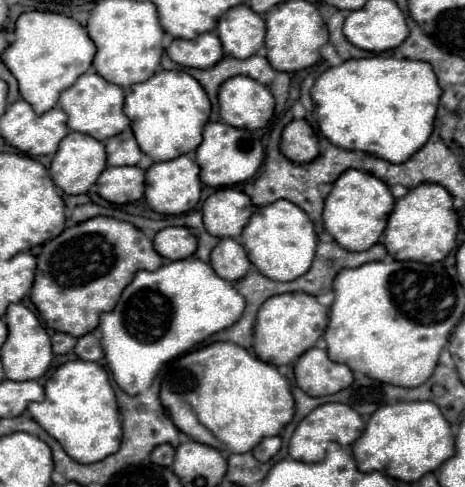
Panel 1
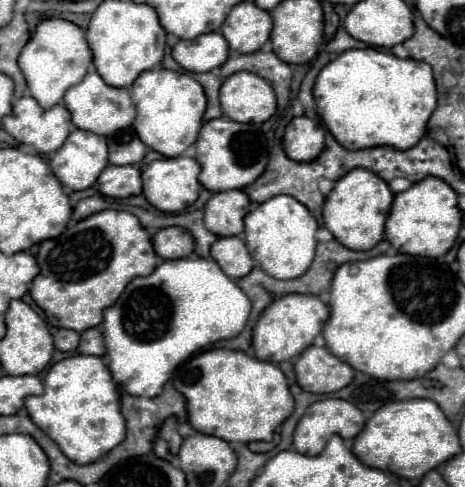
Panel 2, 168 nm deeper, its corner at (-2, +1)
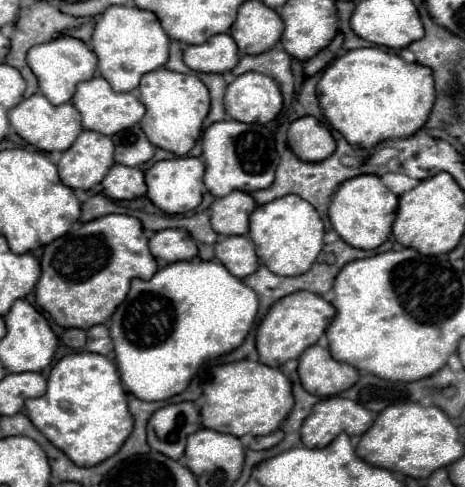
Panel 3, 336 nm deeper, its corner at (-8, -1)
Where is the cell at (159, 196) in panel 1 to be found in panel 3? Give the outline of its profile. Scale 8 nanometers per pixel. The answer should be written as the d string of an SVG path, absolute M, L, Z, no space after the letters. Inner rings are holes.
M174 157L174 159L158 161L146 171L148 199L158 209L162 209L164 213L170 213L170 215L192 211L202 201L202 193L204 193L202 177L204 177L204 163L198 157Z

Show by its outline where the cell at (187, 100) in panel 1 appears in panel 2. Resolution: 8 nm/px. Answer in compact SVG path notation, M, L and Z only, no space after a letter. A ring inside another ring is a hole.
M150 69L138 75L130 93L136 105L134 129L142 143L164 157L180 157L190 145L194 145L206 111L206 95L192 75L170 69Z

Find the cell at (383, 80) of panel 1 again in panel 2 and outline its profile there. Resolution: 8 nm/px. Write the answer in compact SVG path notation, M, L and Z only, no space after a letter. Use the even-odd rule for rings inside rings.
M350 49L330 61L316 77L314 99L318 115L322 117L334 139L346 149L368 149L368 147L394 147L400 151L412 149L424 135L428 119L438 107L436 83L432 67L416 59L400 59L390 51L378 49Z

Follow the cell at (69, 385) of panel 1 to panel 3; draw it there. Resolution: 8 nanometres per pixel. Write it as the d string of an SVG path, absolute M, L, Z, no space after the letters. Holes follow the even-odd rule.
M76 351L62 357L50 371L48 389L42 397L28 399L26 411L34 427L78 467L92 467L112 457L132 433L128 397L120 385L120 373L104 355Z

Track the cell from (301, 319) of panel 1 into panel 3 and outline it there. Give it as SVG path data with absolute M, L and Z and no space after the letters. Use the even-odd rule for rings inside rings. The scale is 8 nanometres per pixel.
M296 291L292 295L282 297L270 307L268 315L262 319L256 331L256 349L258 349L260 361L268 367L280 367L290 359L298 359L304 349L308 349L320 339L320 335L326 331L334 315L336 315L336 309L332 307L332 303L324 301L316 293Z

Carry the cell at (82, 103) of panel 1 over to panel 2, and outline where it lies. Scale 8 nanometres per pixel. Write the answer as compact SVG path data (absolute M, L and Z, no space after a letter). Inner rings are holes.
M88 73L82 83L70 87L64 95L64 105L72 115L72 123L78 129L108 137L118 129L126 129L134 121L134 103L130 99L130 91L124 87L110 87L102 81L98 73Z

